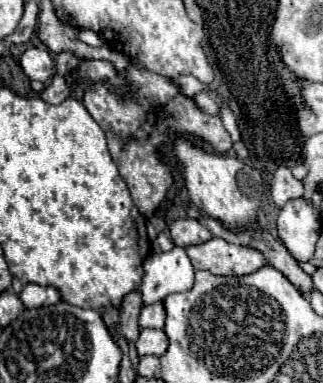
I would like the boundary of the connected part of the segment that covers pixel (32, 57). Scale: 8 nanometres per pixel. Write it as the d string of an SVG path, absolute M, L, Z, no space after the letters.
M29 47L23 53L23 73L29 79L37 79L37 81L49 81L53 75L53 61L51 55L47 53L47 49L41 47Z

